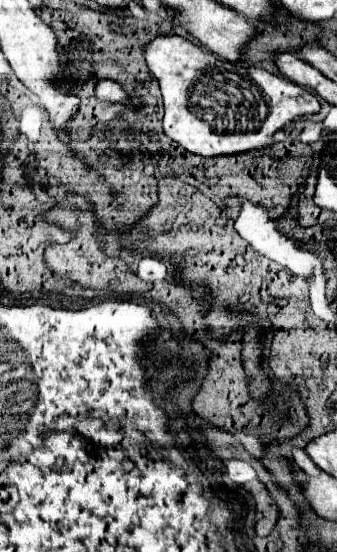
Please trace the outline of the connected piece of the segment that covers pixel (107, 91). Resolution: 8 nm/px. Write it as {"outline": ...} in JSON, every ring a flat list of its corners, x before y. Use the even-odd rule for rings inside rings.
{"outline":[[104,79,96,85,96,97,100,101,114,101,114,103,132,103,132,105,140,105,140,101,136,99,126,99,126,93,120,89,118,83]]}

